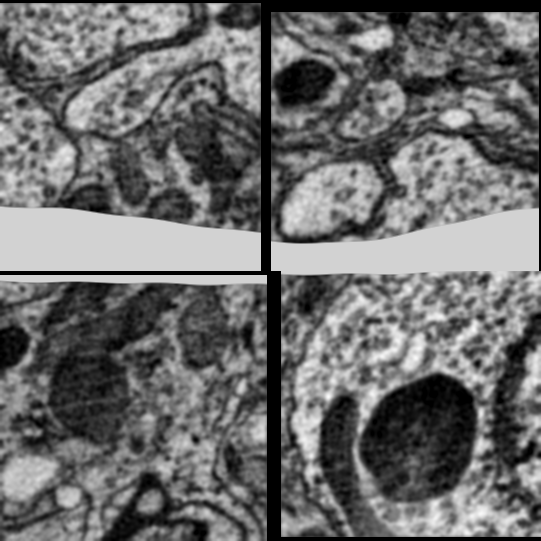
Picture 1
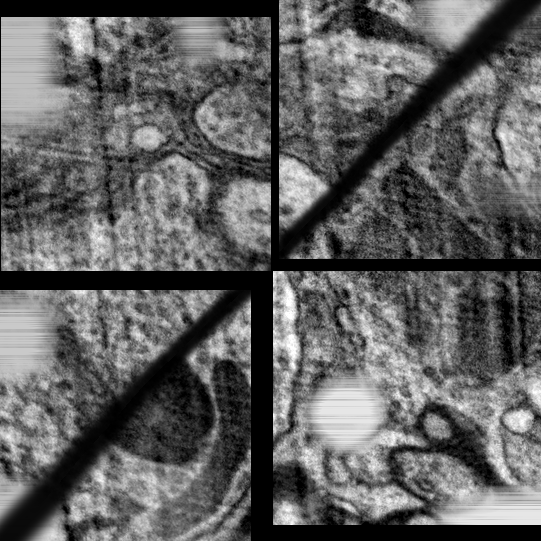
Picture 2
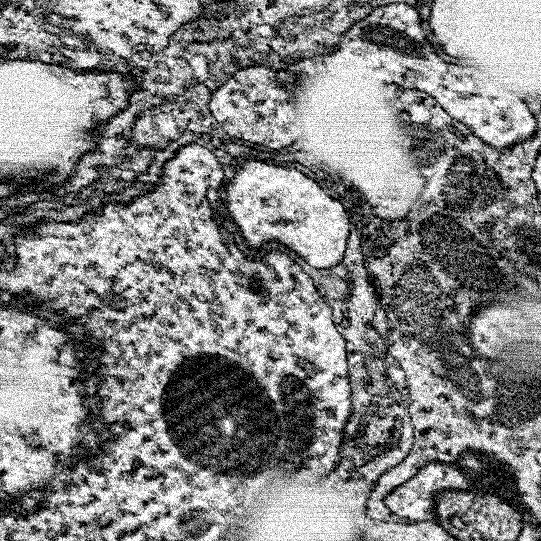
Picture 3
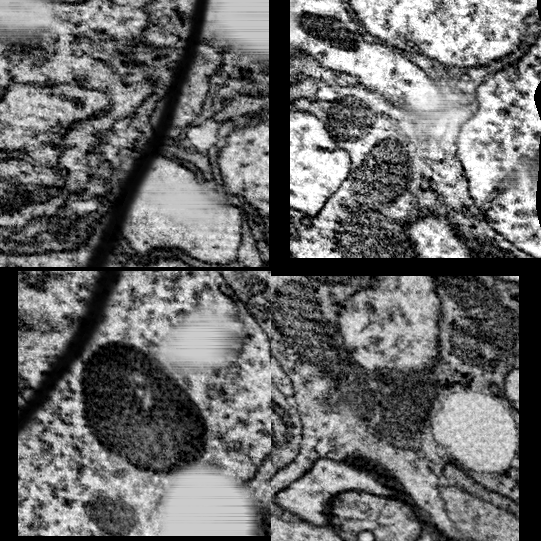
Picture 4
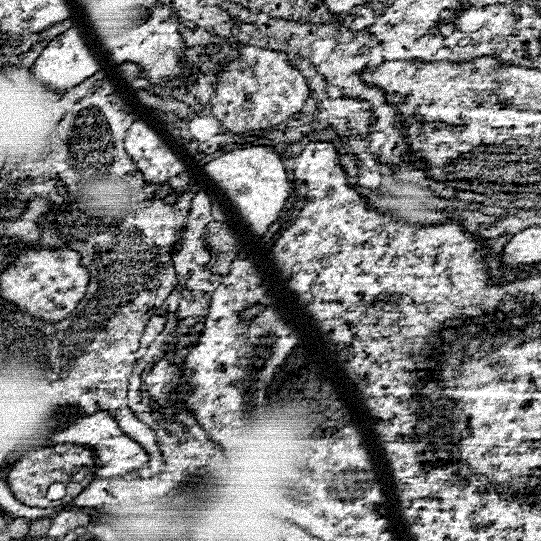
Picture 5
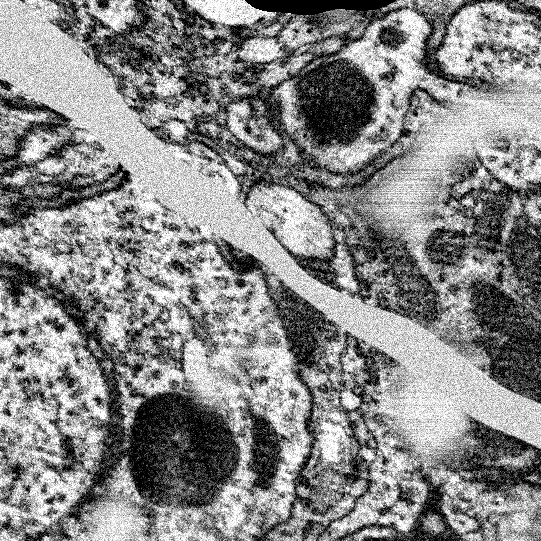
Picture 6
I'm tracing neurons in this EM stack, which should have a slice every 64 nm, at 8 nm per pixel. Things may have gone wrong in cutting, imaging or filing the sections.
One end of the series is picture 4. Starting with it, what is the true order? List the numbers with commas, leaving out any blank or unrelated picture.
4, 5, 3, 2, 1, 6

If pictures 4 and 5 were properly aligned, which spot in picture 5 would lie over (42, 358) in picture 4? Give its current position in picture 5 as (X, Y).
(418, 337)

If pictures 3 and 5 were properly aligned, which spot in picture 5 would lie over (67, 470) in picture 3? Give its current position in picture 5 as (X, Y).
(431, 467)

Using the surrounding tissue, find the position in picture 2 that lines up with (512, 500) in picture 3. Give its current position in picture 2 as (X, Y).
(477, 462)

